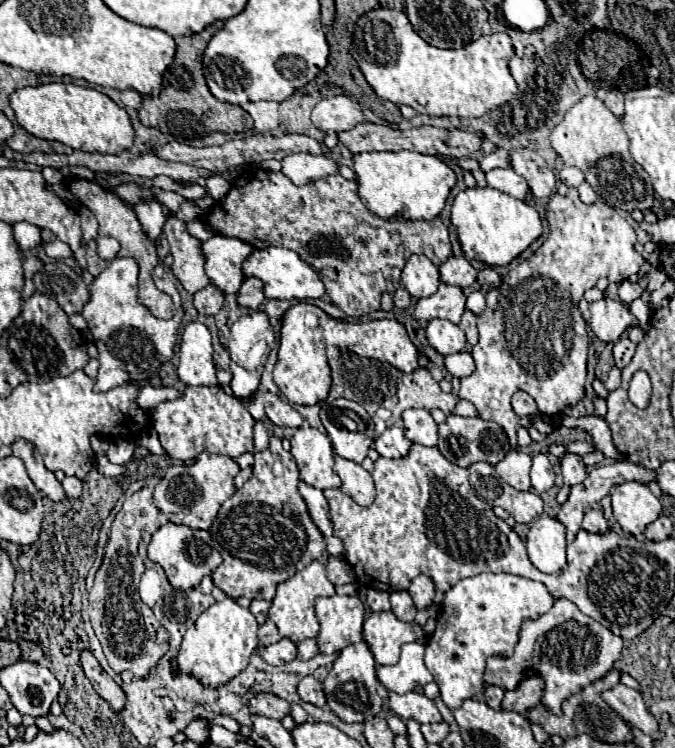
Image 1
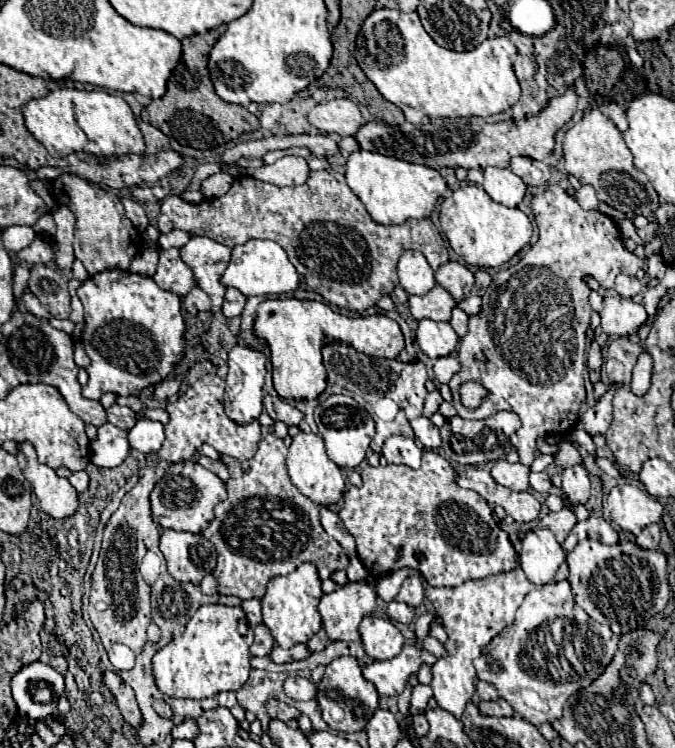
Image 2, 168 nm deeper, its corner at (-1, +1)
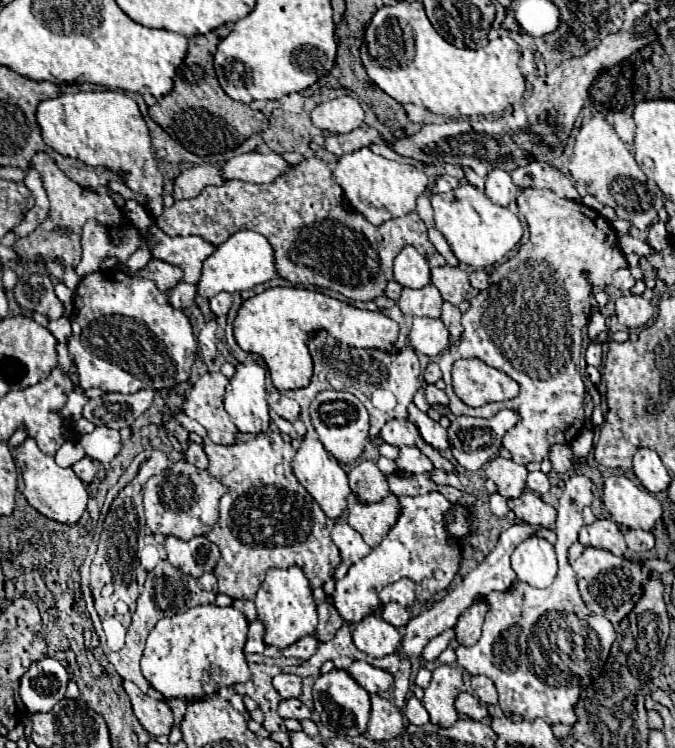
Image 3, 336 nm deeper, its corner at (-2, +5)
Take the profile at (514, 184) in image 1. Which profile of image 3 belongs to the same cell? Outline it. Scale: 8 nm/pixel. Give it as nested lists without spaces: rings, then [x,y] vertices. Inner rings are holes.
[[[494,168],[486,176],[486,196],[498,206],[508,206],[512,200],[516,200],[518,188],[514,186],[508,172]]]

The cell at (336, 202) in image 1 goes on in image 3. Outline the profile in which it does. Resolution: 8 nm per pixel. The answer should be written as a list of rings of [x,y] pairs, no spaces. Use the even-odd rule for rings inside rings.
[[[318,156],[302,160],[290,166],[286,174],[280,174],[270,184],[250,184],[242,180],[228,180],[222,186],[206,186],[202,194],[190,200],[178,200],[174,206],[164,208],[162,216],[156,220],[168,236],[200,236],[206,242],[218,246],[240,230],[254,230],[268,238],[274,246],[274,266],[280,278],[286,278],[294,286],[320,286],[344,294],[350,300],[376,300],[384,294],[386,284],[392,280],[392,260],[406,246],[414,246],[422,256],[426,256],[430,266],[446,266],[444,256],[428,240],[426,224],[416,212],[400,218],[392,218],[382,226],[372,226],[362,214],[350,212],[342,198],[342,188],[332,180],[332,172],[324,160]]]

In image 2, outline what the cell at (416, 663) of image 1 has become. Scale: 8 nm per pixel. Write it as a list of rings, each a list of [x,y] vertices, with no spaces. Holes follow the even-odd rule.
[[[405,644],[401,654],[395,656],[393,660],[387,662],[373,662],[363,668],[363,676],[375,684],[379,696],[399,696],[411,674],[417,674],[423,664],[433,666],[435,656],[429,654],[427,650],[415,646],[415,644]]]

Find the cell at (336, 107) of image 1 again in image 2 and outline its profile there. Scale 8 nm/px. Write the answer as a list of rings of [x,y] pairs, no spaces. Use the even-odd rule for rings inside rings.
[[[337,98],[317,104],[309,112],[309,122],[325,134],[335,132],[339,136],[353,136],[365,120],[361,116],[359,106],[353,100]]]

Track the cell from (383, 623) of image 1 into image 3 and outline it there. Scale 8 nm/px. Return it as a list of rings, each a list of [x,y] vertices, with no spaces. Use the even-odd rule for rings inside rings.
[[[370,614],[354,626],[352,640],[360,652],[364,652],[372,658],[382,658],[382,656],[394,654],[398,650],[400,632],[392,624],[382,620],[380,616]]]

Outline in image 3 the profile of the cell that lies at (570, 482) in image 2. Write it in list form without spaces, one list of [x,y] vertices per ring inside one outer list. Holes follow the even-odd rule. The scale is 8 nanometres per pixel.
[[[572,474],[566,480],[564,494],[560,498],[558,506],[558,518],[556,518],[556,556],[558,556],[558,574],[552,586],[538,590],[534,586],[528,586],[524,582],[514,582],[508,590],[504,592],[490,592],[486,596],[486,604],[490,606],[484,626],[482,626],[482,636],[474,646],[460,646],[456,650],[458,656],[458,666],[468,670],[472,676],[482,674],[488,676],[496,690],[498,690],[498,706],[502,708],[504,714],[512,716],[522,716],[524,720],[534,720],[542,718],[544,722],[552,724],[574,724],[578,716],[574,714],[576,702],[580,698],[580,692],[600,676],[606,660],[610,646],[616,638],[614,626],[606,616],[594,614],[586,608],[586,604],[580,598],[578,586],[576,586],[576,576],[572,566],[568,564],[568,548],[578,540],[578,532],[582,528],[582,508],[592,504],[592,482],[590,478],[582,474]]]

